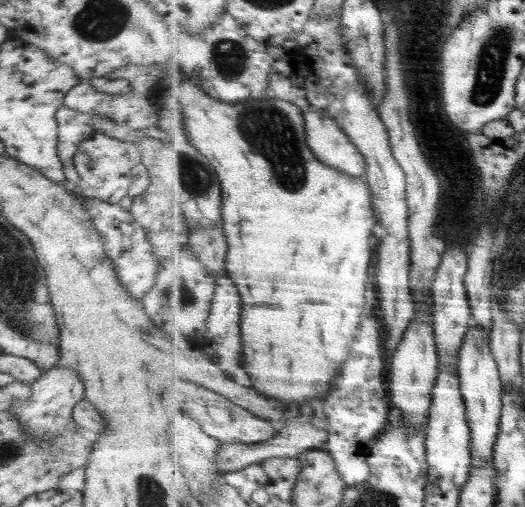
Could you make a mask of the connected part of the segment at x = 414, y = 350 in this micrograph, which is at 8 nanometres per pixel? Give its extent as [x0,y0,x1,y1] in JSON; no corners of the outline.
[388,298,440,429]

